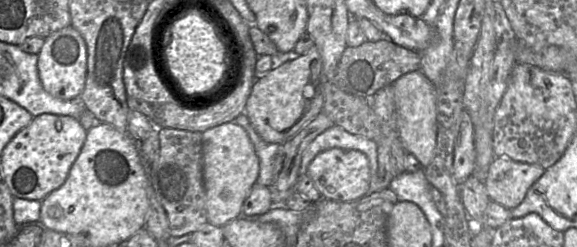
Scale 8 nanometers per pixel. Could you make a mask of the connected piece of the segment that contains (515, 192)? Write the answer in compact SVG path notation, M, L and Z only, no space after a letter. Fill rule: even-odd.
M495 157L488 167L484 184L492 201L512 210L523 201L529 188L544 171L537 164Z

